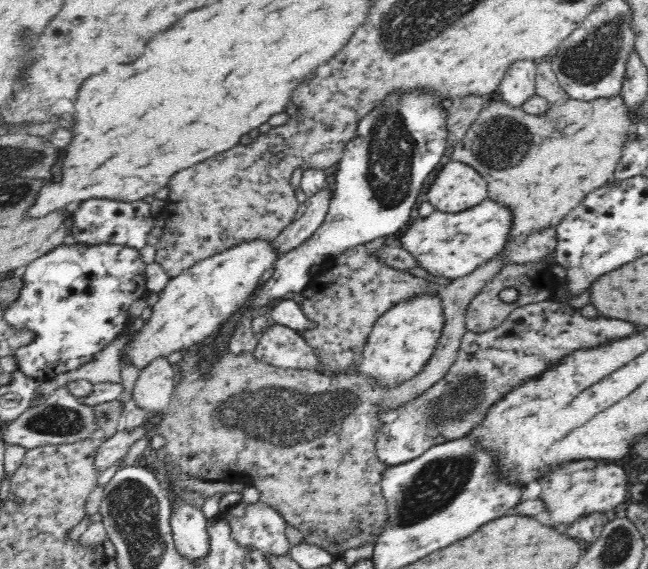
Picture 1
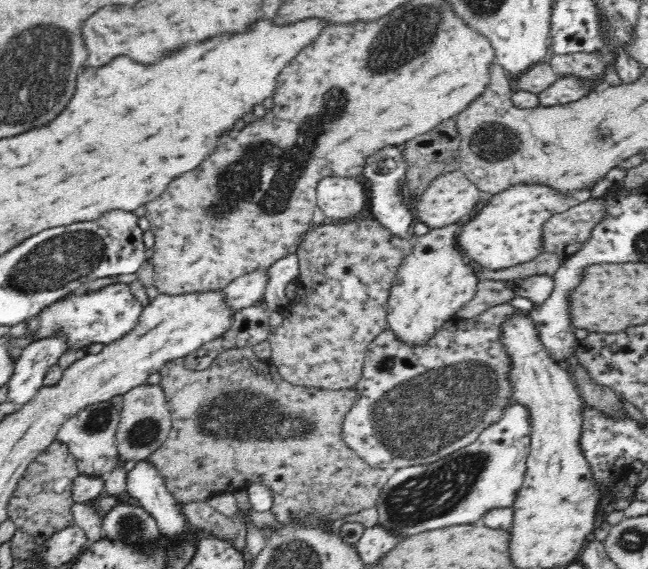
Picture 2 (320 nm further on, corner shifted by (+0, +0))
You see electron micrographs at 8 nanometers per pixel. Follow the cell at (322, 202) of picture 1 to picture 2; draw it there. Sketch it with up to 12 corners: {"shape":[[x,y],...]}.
{"shape":[[266,269],[243,274],[223,288],[232,312],[263,299]]}

